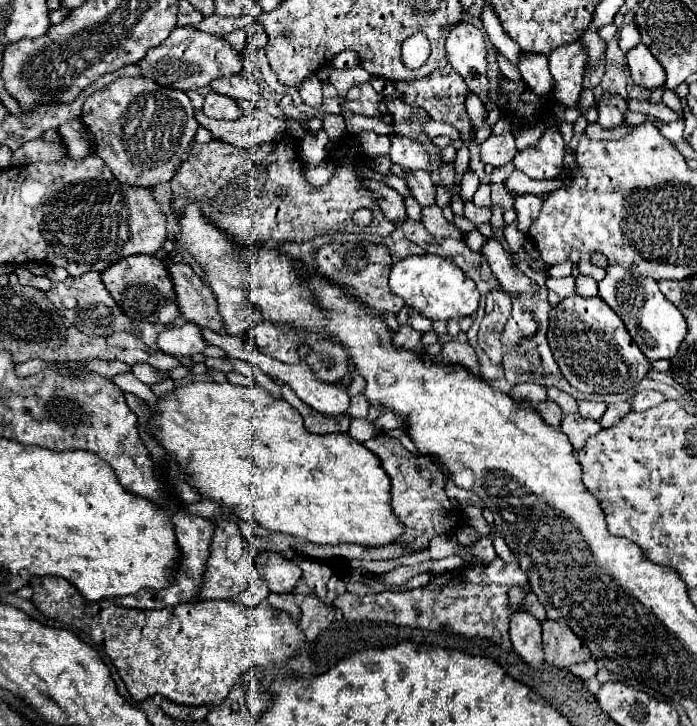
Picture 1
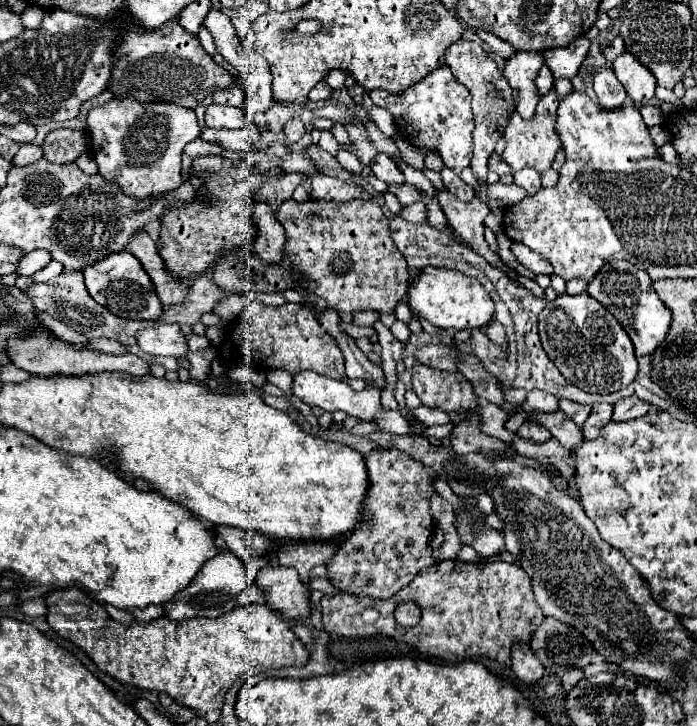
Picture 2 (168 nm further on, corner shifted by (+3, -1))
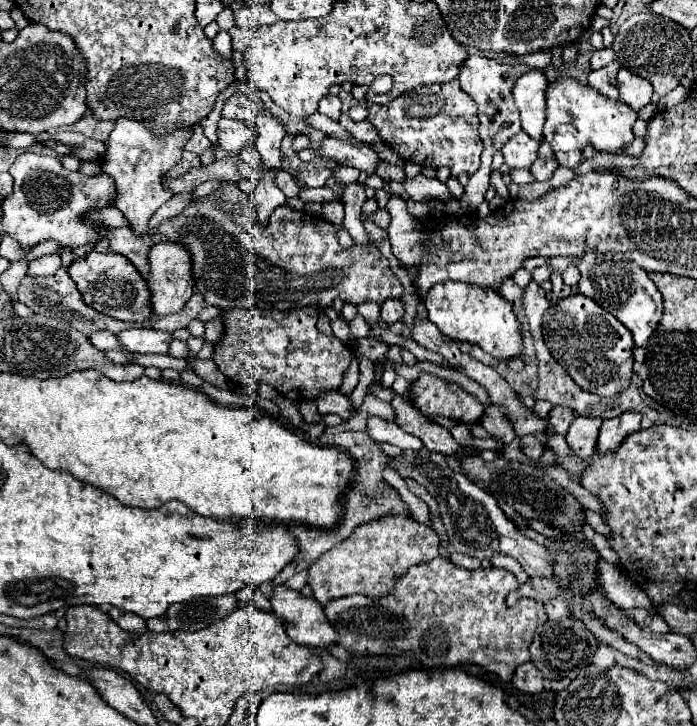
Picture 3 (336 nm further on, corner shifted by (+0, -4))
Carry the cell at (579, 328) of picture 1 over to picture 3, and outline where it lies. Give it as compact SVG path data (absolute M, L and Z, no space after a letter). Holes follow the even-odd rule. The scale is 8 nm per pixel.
M575 293L551 305L543 315L543 337L551 355L581 389L601 397L617 397L629 387L633 375L633 337L623 323L593 299Z

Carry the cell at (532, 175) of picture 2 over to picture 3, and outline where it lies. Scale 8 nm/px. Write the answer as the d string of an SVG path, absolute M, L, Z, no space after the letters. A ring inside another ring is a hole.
M537 159L533 163L533 167L531 167L531 175L535 177L535 181L547 181L557 167L559 167L559 163L555 159L547 159L547 161L545 159Z

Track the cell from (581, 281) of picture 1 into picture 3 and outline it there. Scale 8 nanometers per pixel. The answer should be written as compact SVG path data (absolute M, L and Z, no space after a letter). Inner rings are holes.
M569 265L569 267L565 269L565 273L563 273L563 283L569 285L573 291L577 291L577 283L579 283L579 271L577 271L577 267Z

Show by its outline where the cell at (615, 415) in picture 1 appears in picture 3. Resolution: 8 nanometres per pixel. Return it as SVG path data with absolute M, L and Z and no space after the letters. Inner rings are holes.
M577 417L565 439L567 445L575 451L575 455L579 455L581 459L589 459L597 447L597 431L601 429L601 421L603 419L585 419L585 417Z

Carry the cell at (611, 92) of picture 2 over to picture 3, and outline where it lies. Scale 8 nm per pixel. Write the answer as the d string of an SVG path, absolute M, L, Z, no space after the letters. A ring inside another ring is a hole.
M613 61L611 65L603 67L603 69L597 69L597 71L591 71L589 73L589 85L593 89L597 89L599 93L603 93L607 99L619 99L617 95L617 71L619 71L619 63Z

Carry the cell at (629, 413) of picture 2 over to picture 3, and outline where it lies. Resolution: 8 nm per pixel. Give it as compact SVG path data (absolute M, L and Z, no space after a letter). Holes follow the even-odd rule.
M625 411L623 415L617 415L613 419L605 419L603 425L601 425L601 431L599 431L599 439L597 439L597 449L601 453L607 453L615 447L619 447L619 443L633 431L641 429L641 419L643 415L641 413L631 413L631 411Z

